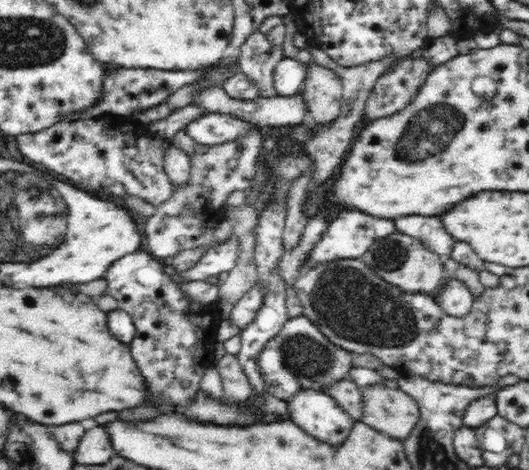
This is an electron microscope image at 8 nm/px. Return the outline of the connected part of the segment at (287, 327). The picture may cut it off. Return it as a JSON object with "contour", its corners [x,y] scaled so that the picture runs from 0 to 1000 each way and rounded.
{"contour":[[[575,668],[544,677],[531,702],[507,723],[490,753],[490,785],[501,802],[505,834],[544,853],[569,830],[616,832],[622,821],[660,806],[667,789],[669,751],[641,736]]]}

